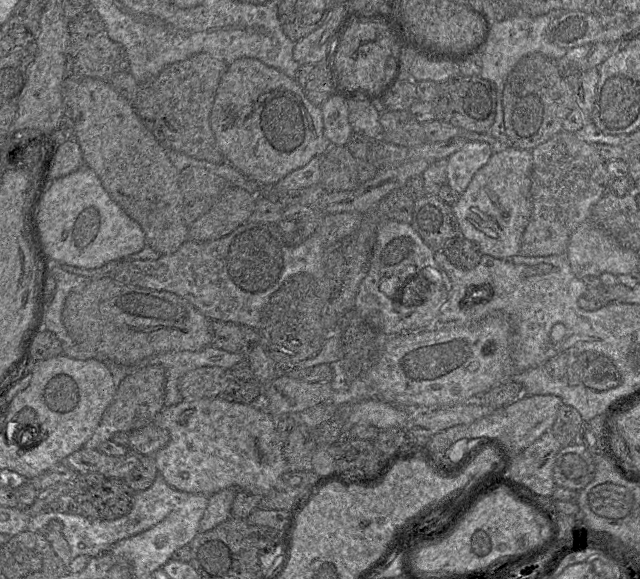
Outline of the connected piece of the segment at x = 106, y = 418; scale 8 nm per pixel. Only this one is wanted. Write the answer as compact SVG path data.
M146 366L126 376L116 388L113 401L102 415L101 421L85 449L95 450L103 442L111 440L117 432L131 433L153 422L155 416L165 407L165 371L161 366Z

